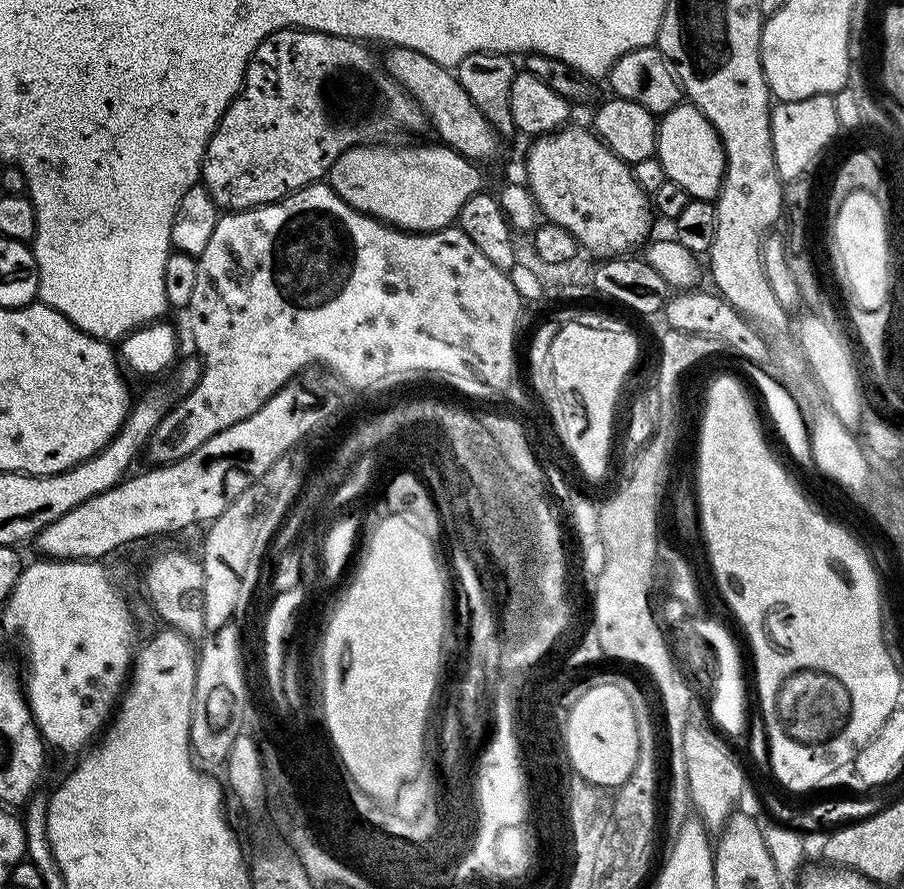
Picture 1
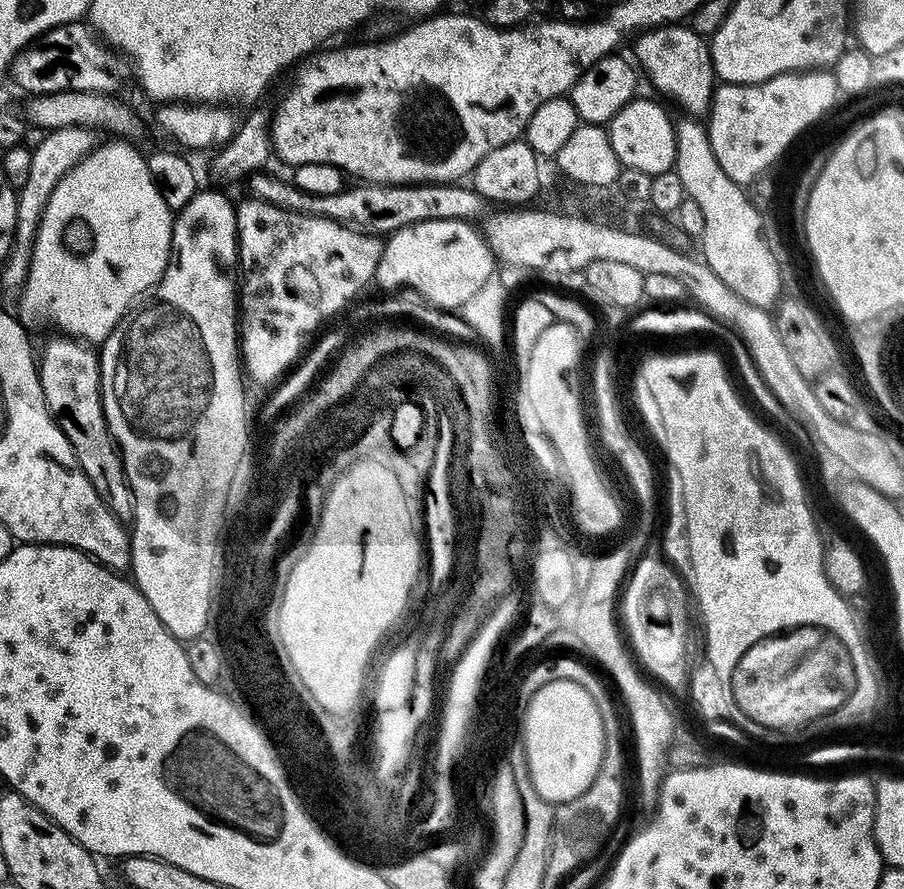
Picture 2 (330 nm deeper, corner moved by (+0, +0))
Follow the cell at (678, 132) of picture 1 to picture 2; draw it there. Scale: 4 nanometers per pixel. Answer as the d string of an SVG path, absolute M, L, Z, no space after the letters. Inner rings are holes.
M633 98L614 118L608 121L606 127L610 146L614 146L614 154L618 154L621 165L634 170L643 170L645 174L657 176L663 172L673 171L676 167L676 126L673 117L668 117L668 112L660 104L655 104L652 100L640 100Z

